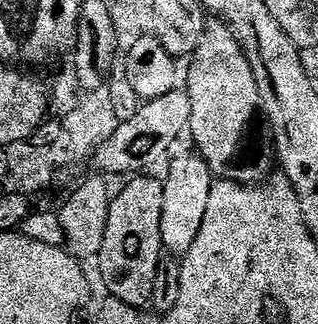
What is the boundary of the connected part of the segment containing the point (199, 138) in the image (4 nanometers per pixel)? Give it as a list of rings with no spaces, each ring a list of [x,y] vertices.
[[[210,19],[206,22],[206,30],[203,35],[200,36],[200,43],[196,47],[193,56],[189,58],[188,64],[190,64],[190,70],[185,70],[184,73],[184,88],[188,99],[192,103],[192,115],[190,116],[190,127],[188,130],[188,137],[194,140],[197,156],[201,157],[210,167],[211,174],[215,178],[223,181],[236,181],[240,185],[256,185],[265,182],[267,178],[271,176],[272,168],[270,169],[270,161],[272,165],[272,157],[268,152],[268,145],[262,142],[262,133],[258,130],[258,121],[260,125],[260,118],[263,116],[262,100],[260,99],[260,87],[256,87],[256,75],[252,75],[252,67],[248,63],[248,59],[244,55],[244,51],[240,47],[240,43],[236,39],[236,35],[232,35],[232,31],[227,25],[217,19]]]

